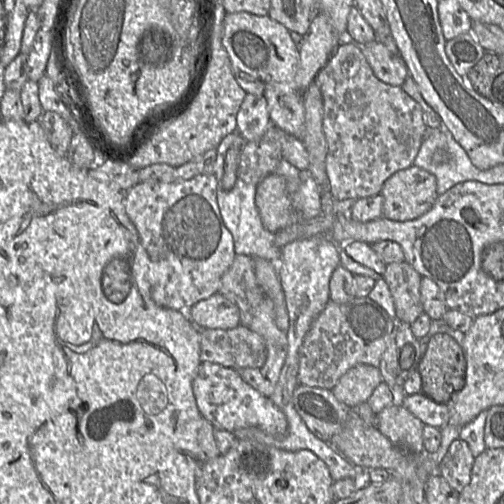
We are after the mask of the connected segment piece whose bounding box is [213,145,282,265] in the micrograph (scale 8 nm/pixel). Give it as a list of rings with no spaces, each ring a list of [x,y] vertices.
[[[220,145],[217,147],[217,159],[213,174],[218,181],[217,203],[220,214],[227,229],[231,232],[234,241],[234,251],[238,255],[259,257],[277,263],[281,259],[282,248],[275,242],[275,233],[268,231],[262,224],[259,211],[255,204],[257,185],[244,182],[237,178],[234,187],[230,190],[221,188],[221,179],[224,175],[224,155],[219,155]]]

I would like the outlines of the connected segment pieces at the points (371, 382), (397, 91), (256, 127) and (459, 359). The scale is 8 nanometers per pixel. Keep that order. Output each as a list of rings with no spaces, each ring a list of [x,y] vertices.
[[[358,364],[348,370],[331,390],[349,410],[367,402],[375,388],[383,382],[379,367]]]
[[[348,38],[337,46],[314,82],[323,99],[328,191],[336,201],[379,194],[391,175],[413,165],[427,129],[420,105],[401,86],[380,81],[360,46]]]
[[[246,94],[237,114],[237,132],[245,141],[258,141],[271,124],[265,97]]]
[[[436,333],[428,341],[417,371],[421,375],[422,393],[437,403],[450,405],[454,395],[461,390],[465,382],[466,358],[463,348],[450,335]]]

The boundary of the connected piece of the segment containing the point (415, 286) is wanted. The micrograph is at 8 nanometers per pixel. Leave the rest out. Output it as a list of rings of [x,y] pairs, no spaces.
[[[405,260],[386,265],[383,279],[395,304],[396,321],[411,324],[424,312],[420,296],[421,277]]]

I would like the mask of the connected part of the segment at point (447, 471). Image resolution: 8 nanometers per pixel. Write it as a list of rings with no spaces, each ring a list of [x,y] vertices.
[[[457,438],[450,444],[437,473],[459,494],[470,481],[474,458],[468,444]]]

